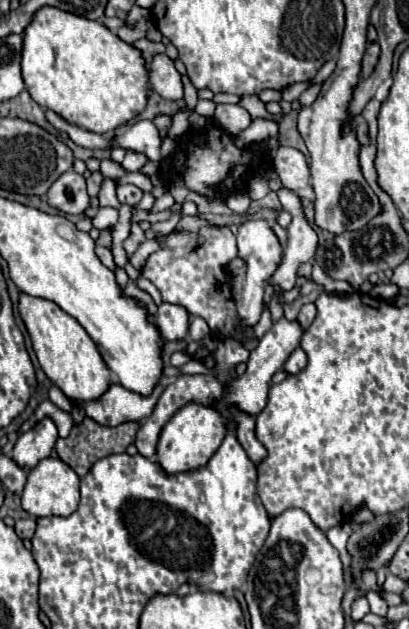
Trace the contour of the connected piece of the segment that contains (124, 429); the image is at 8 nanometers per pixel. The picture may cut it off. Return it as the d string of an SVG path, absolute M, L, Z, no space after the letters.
M85 417L81 425L73 425L69 437L65 437L65 439L59 437L57 439L55 451L57 451L61 461L65 461L79 477L83 477L95 461L99 461L107 455L113 455L113 453L125 453L125 449L135 441L137 429L139 429L139 423L135 423L135 421L125 421L121 425L109 427L109 425L101 425L101 423Z

